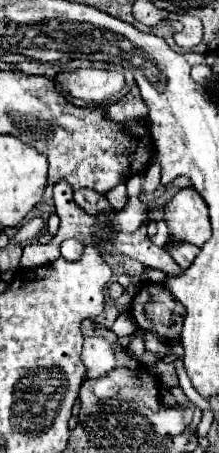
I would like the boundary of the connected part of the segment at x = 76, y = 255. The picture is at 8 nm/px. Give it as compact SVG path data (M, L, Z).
M67 238L67 240L61 242L61 256L63 256L65 260L69 260L69 262L75 262L75 260L79 260L79 258L83 256L83 248L85 248L85 246L83 246L79 240Z

